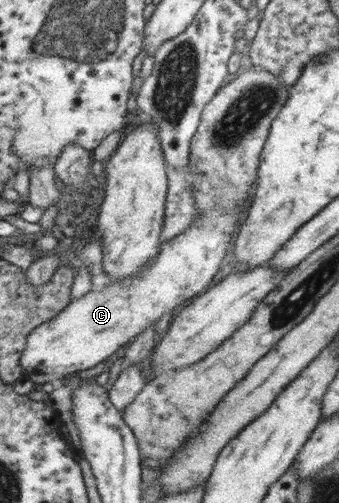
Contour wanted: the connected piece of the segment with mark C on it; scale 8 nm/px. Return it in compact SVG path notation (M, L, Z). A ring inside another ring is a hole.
M244 64L241 70L235 73L227 82L227 87L219 90L211 103L207 102L207 111L203 111L203 123L199 123L199 135L191 139L191 163L189 168L194 171L194 203L199 210L199 221L195 222L185 234L162 243L157 258L146 269L141 269L139 275L133 278L115 281L100 291L89 291L81 299L73 299L65 306L59 315L35 327L26 337L23 351L20 353L23 378L35 384L47 381L59 382L67 373L89 370L94 365L107 359L113 351L117 351L127 341L132 341L156 321L163 313L173 311L183 301L191 299L193 295L201 293L209 281L215 277L221 255L225 253L227 241L235 229L237 219L245 213L245 197L249 195L249 185L255 181L257 157L261 157L263 143L269 131L271 119L275 119L277 111L282 108L288 98L289 86L271 72L259 66Z

